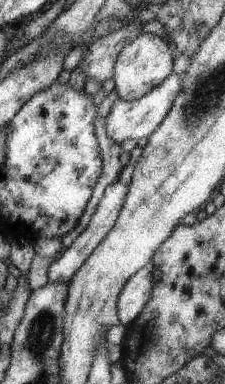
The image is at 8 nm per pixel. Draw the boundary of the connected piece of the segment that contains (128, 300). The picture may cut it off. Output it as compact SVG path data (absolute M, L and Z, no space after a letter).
M148 264L131 277L120 293L118 312L121 324L124 324L127 328L141 315L145 304L149 303L156 283L152 276L153 270L154 266Z

